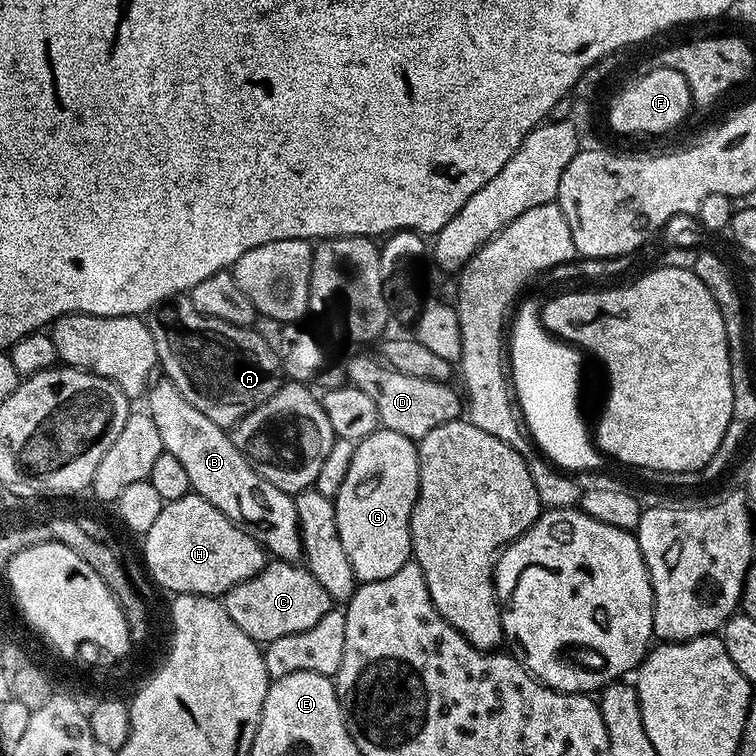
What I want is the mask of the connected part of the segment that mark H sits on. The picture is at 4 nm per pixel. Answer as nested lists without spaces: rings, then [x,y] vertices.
[[[195,494],[167,501],[142,540],[149,574],[172,594],[220,598],[238,582],[262,571],[266,563],[266,553],[257,540],[230,522],[218,506],[210,506],[206,498]]]

